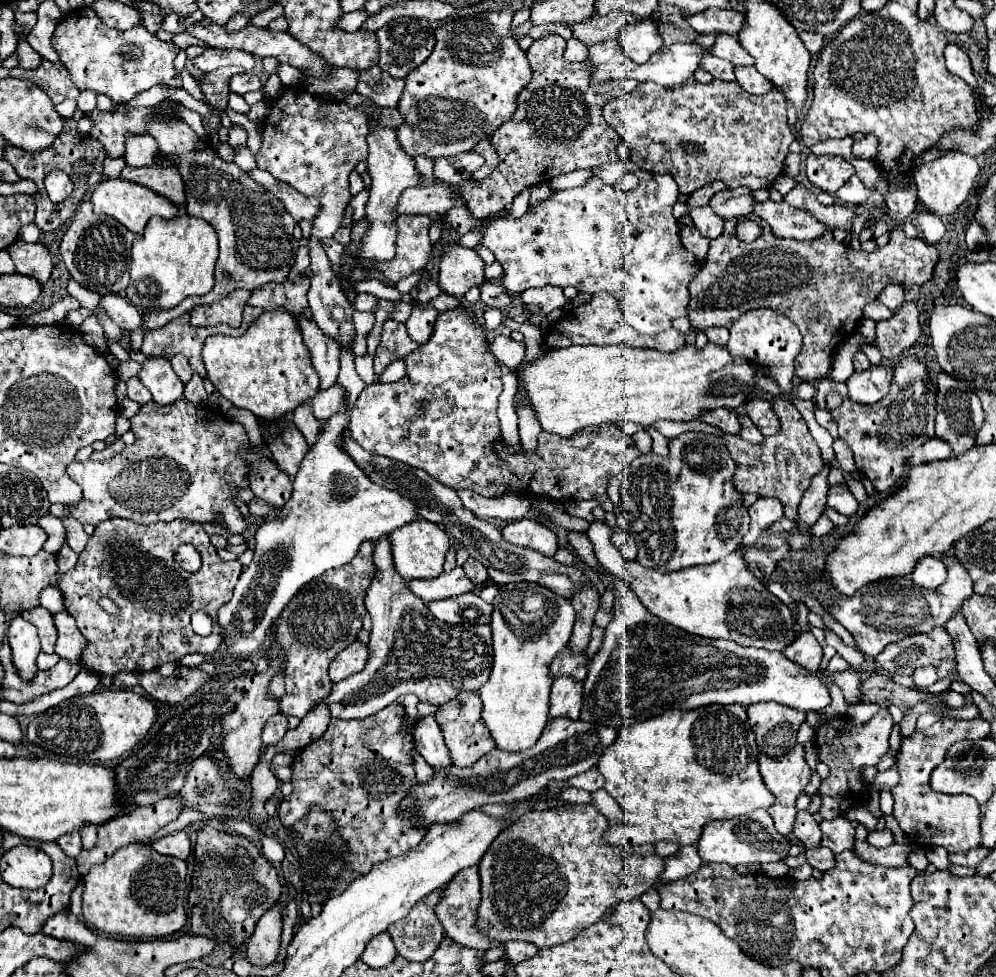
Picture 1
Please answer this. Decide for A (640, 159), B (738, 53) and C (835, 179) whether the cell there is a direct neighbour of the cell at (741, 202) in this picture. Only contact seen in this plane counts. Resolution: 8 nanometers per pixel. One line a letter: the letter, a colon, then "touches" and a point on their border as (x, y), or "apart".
A: touches (740, 187)
B: apart
C: apart

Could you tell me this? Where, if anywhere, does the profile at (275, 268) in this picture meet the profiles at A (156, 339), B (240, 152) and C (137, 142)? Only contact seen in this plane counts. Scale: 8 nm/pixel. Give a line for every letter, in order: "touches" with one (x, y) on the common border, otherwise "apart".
A: touches (167, 322)
B: touches (239, 166)
C: touches (158, 145)

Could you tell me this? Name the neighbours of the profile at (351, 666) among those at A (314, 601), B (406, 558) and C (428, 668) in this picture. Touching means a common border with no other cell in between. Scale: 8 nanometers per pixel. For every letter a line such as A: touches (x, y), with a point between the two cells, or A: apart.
A: touches (335, 657)
B: apart
C: touches (361, 670)

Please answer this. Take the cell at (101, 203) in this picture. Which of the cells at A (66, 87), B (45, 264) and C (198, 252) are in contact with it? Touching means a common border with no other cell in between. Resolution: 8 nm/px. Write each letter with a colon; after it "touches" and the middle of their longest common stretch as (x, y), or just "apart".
A: apart
B: apart
C: touches (161, 217)

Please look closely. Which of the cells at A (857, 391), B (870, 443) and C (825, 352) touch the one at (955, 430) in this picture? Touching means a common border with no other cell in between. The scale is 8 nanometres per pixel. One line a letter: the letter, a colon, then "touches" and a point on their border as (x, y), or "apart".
A: apart
B: touches (935, 410)
C: apart

